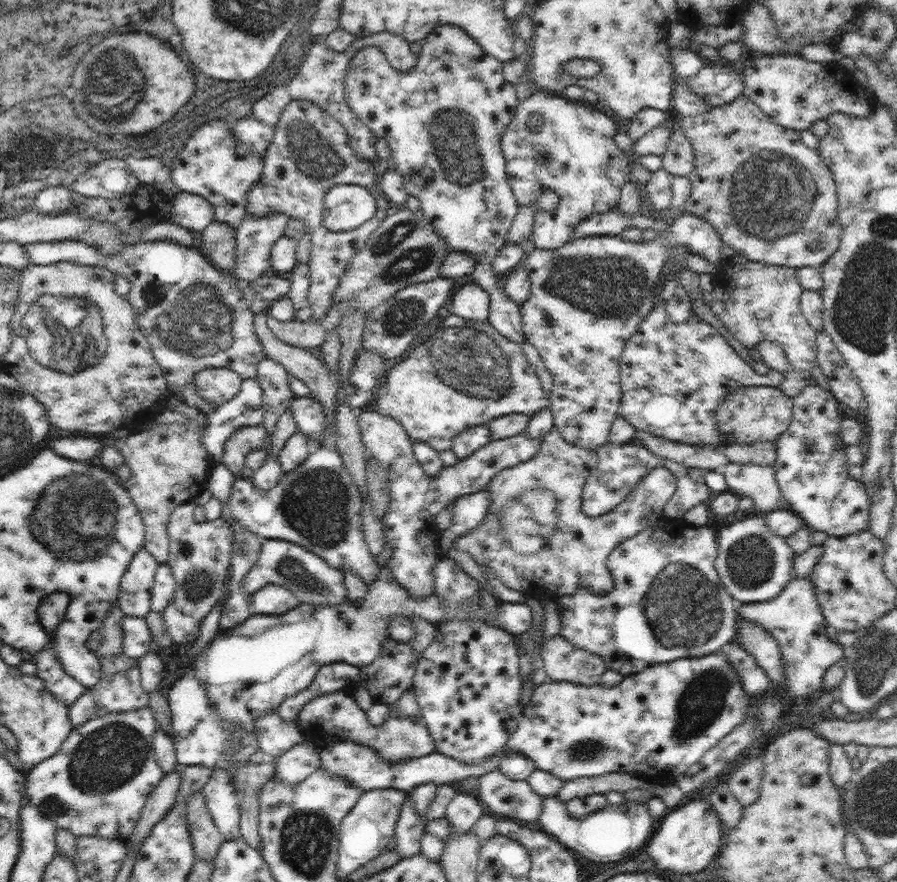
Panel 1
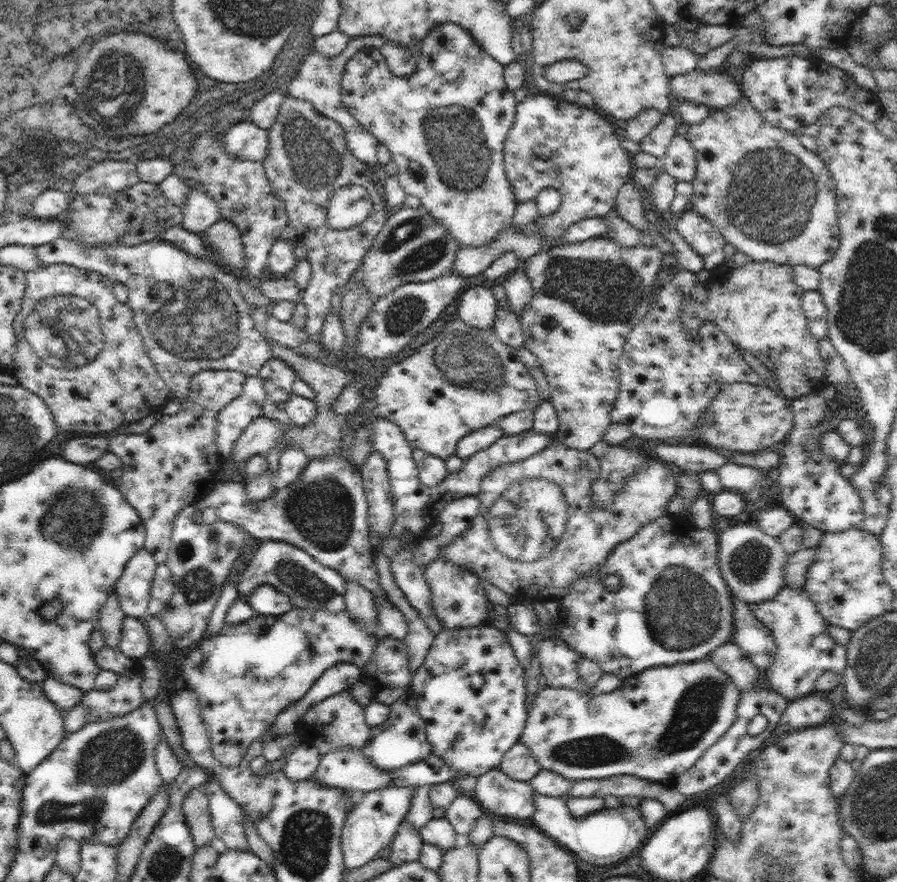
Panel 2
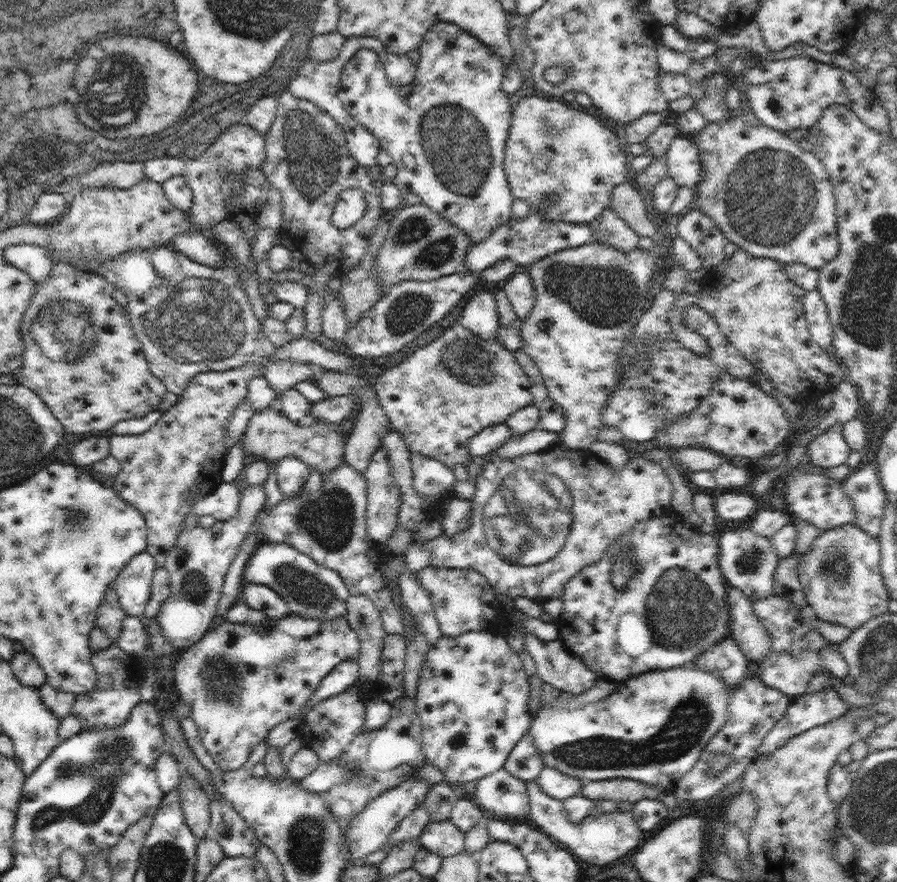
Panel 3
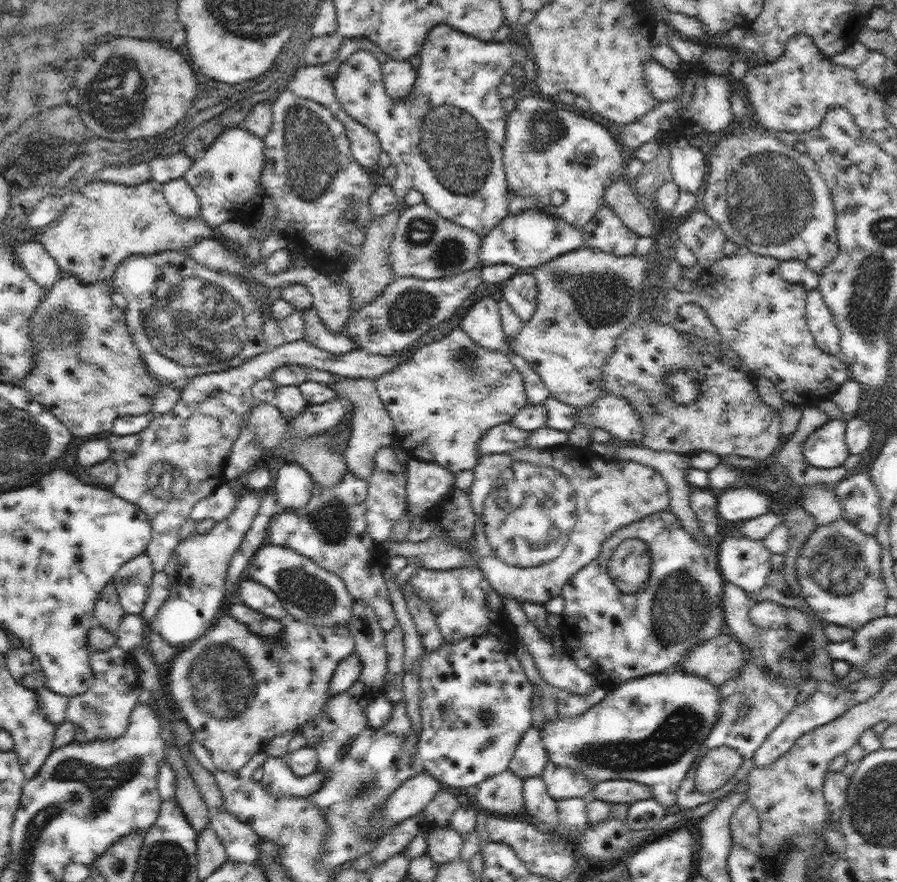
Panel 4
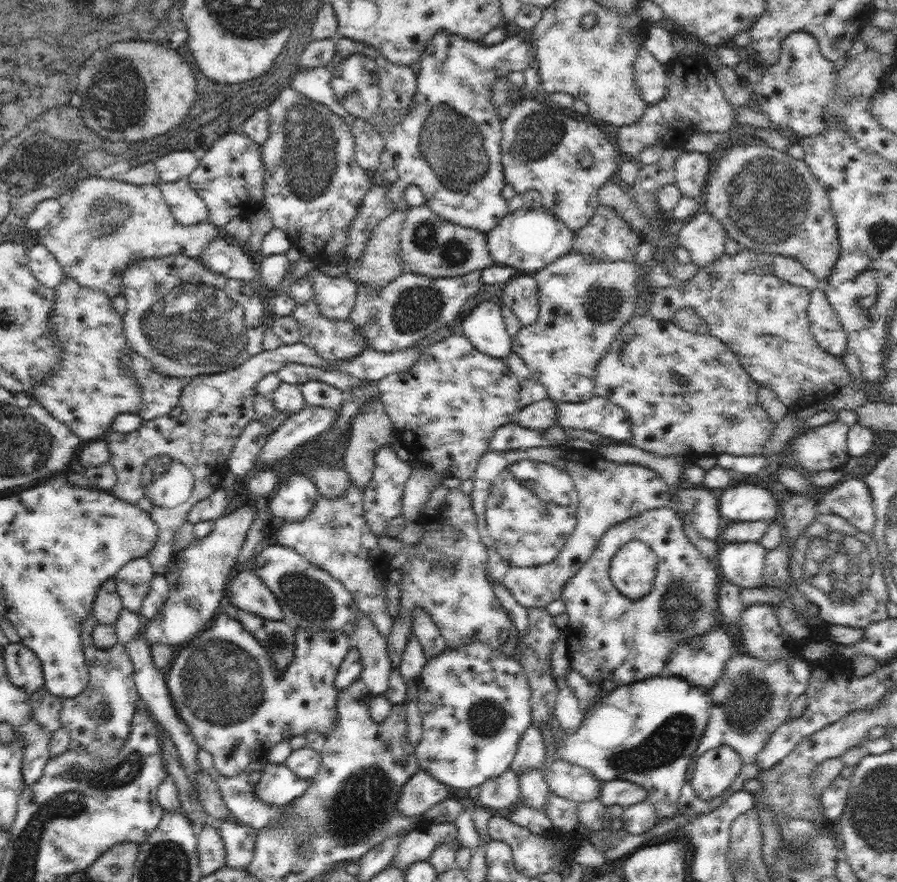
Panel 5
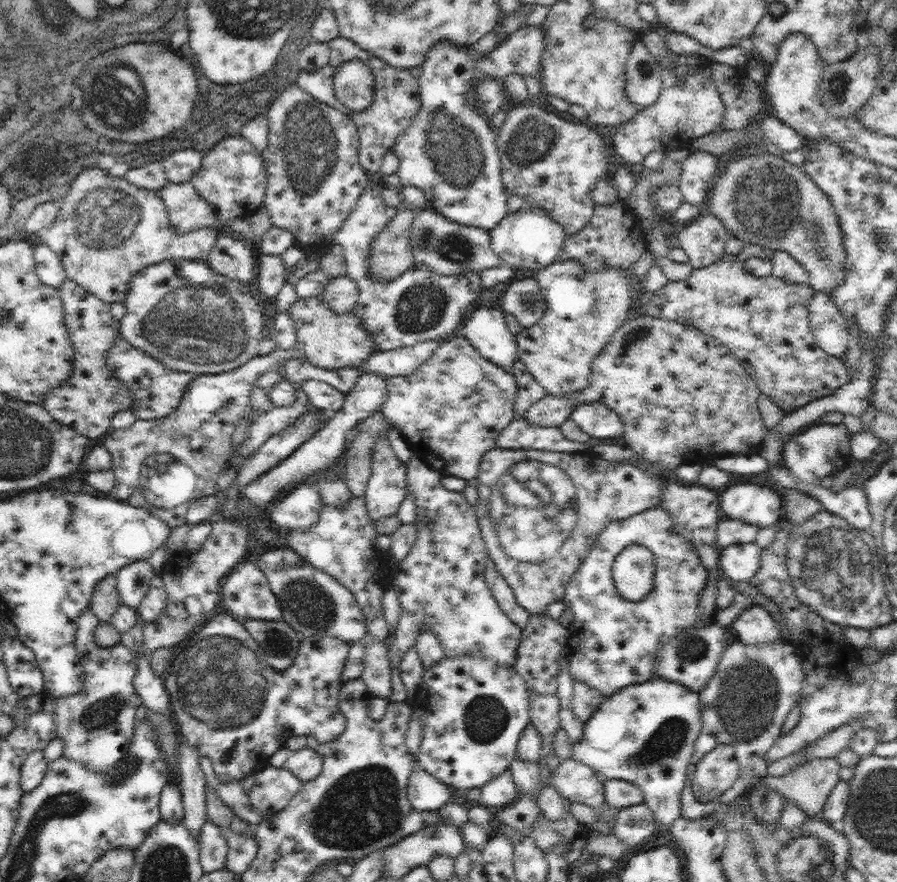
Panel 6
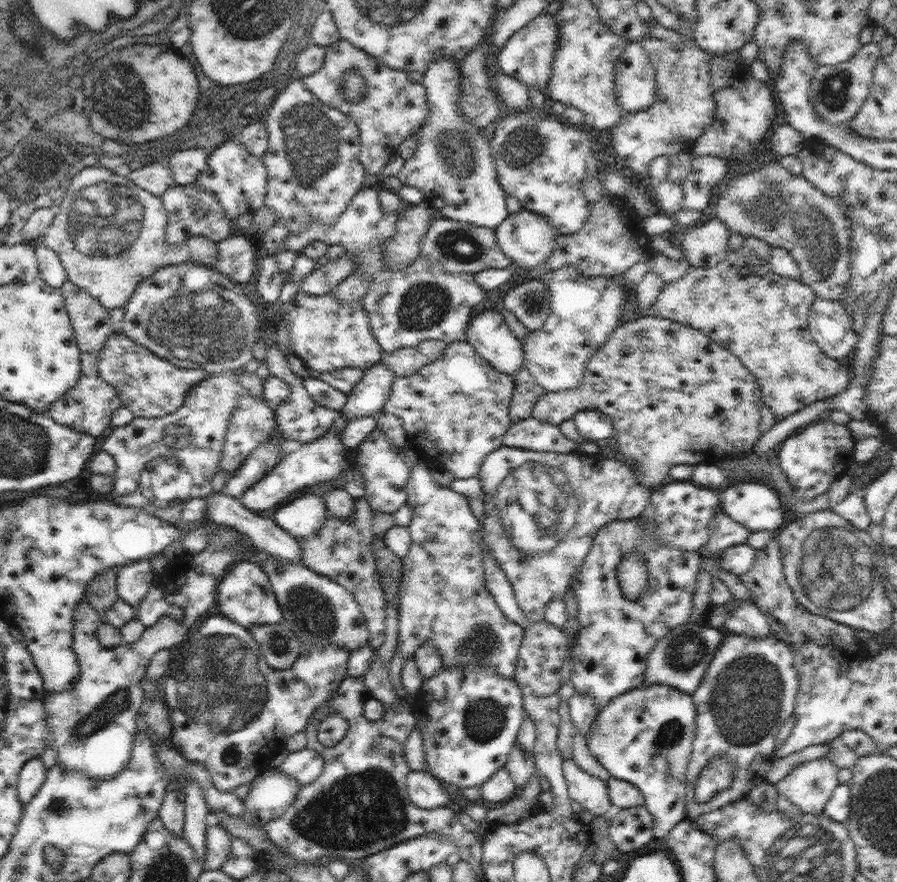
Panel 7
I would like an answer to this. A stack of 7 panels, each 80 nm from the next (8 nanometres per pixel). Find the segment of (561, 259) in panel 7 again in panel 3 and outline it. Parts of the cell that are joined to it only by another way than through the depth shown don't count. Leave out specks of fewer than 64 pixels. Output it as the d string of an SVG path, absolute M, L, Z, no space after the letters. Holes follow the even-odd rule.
M611 207L606 208L589 224L593 240L613 246L622 252L630 252L638 246L638 234Z

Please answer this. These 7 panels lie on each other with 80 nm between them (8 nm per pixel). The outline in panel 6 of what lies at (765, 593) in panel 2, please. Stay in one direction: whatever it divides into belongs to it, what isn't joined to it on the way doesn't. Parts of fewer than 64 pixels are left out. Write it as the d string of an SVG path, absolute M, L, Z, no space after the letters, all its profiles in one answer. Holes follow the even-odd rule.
M732 543L719 550L719 565L726 577L751 582L760 566L762 549L754 543Z

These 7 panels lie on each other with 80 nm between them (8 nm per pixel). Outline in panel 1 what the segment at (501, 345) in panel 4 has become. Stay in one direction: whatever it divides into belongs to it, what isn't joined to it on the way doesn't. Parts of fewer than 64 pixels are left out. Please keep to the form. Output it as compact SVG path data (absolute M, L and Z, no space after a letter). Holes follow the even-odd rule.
M478 284L457 286L450 300L452 300L452 314L468 320L489 322L490 297Z

